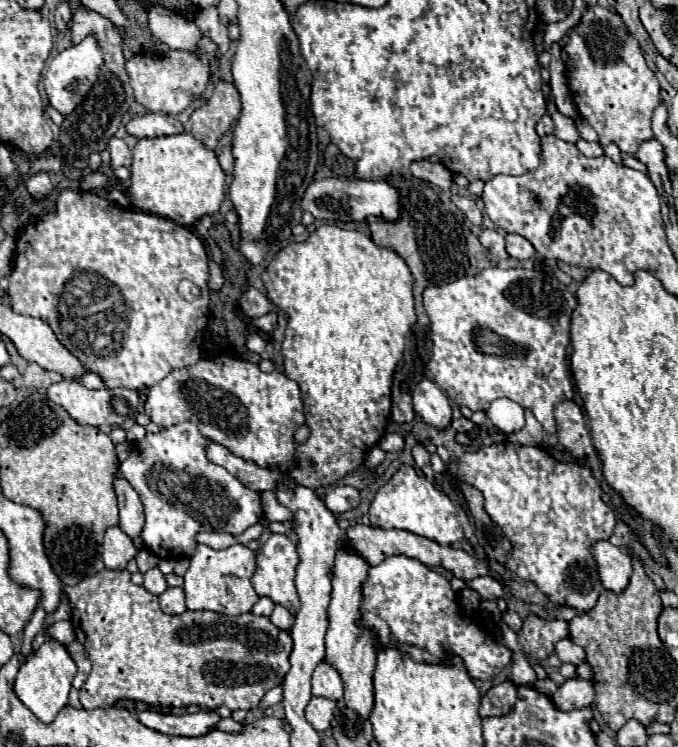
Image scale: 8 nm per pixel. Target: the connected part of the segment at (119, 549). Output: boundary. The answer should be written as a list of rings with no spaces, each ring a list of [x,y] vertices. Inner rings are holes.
[[[109,527],[103,541],[103,561],[107,569],[125,569],[125,565],[137,555],[133,541],[119,529]]]

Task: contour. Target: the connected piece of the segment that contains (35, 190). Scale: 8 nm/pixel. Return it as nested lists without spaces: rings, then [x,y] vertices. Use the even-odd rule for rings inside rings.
[[[45,171],[29,173],[27,179],[25,179],[25,187],[27,187],[27,191],[29,191],[29,195],[33,199],[45,199],[53,189],[51,179],[49,179],[49,175]]]

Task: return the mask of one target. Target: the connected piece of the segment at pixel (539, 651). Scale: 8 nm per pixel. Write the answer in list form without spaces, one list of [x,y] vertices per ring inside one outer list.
[[[529,615],[523,621],[519,641],[523,651],[535,659],[545,659],[553,653],[555,641],[569,637],[567,621],[543,621],[539,617]]]

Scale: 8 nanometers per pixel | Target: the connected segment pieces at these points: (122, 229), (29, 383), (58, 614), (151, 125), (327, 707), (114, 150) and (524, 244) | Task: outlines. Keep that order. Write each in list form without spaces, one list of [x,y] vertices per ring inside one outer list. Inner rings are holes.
[[[63,189],[57,197],[55,209],[45,213],[41,219],[27,224],[27,227],[21,233],[23,234],[19,234],[16,239],[15,263],[13,263],[13,269],[11,269],[11,275],[9,275],[9,305],[11,305],[11,309],[15,313],[39,317],[45,323],[49,323],[49,327],[53,329],[57,339],[73,355],[77,355],[77,359],[87,367],[87,371],[97,373],[107,387],[111,387],[111,389],[113,387],[125,387],[125,389],[137,391],[141,387],[151,387],[153,383],[161,381],[173,369],[189,367],[189,365],[195,365],[199,361],[203,331],[205,331],[207,319],[209,319],[209,289],[207,289],[209,269],[207,269],[207,251],[205,251],[203,243],[195,237],[195,233],[177,225],[171,219],[151,215],[151,213],[143,213],[143,211],[137,211],[137,209],[113,209],[111,203],[105,197],[99,197],[95,193],[71,191],[71,189]],[[185,279],[199,287],[199,295],[195,295],[193,299],[185,299],[179,293],[179,283],[185,281]]]
[[[29,363],[29,367],[25,369],[25,373],[19,377],[17,385],[23,385],[23,387],[29,387],[33,391],[37,389],[47,389],[49,385],[53,383],[59,383],[63,377],[59,373],[51,373],[51,371],[45,371],[41,369],[37,363]]]
[[[61,595],[61,605],[57,607],[57,611],[55,613],[51,613],[47,619],[45,619],[45,629],[49,629],[53,623],[57,623],[57,621],[63,621],[63,619],[69,619],[71,617],[71,603]]]
[[[145,113],[145,115],[135,115],[129,119],[125,125],[127,133],[143,139],[143,137],[161,137],[161,135],[173,135],[185,131],[185,127],[171,115],[163,113]]]
[[[313,697],[305,709],[305,717],[307,721],[317,729],[317,731],[327,731],[331,727],[331,719],[333,719],[333,711],[335,711],[337,703],[333,699],[325,699],[325,697]]]
[[[113,137],[109,141],[109,151],[111,151],[111,169],[117,169],[121,165],[129,165],[133,161],[133,155],[123,139]]]
[[[515,233],[505,235],[505,249],[515,259],[529,259],[535,253],[533,245],[529,245],[529,241],[525,241],[525,237],[515,235]]]

